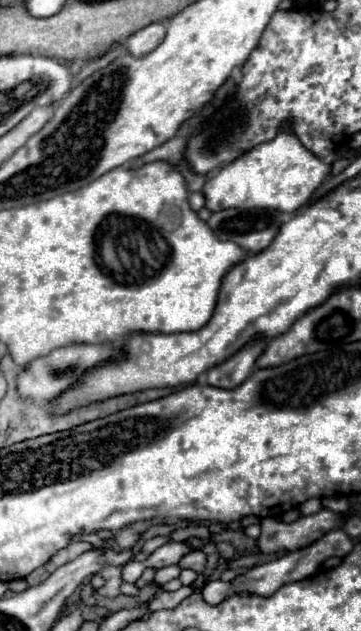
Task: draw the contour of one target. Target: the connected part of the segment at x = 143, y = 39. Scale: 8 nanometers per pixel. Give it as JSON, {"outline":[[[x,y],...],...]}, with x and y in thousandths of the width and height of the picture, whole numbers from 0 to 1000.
{"outline":[[[463,32],[446,35],[424,35],[391,48],[380,48],[374,54],[363,54],[346,63],[346,76],[357,86],[368,89],[396,89],[413,79],[435,76],[435,70],[457,60],[457,48],[463,48]]]}

